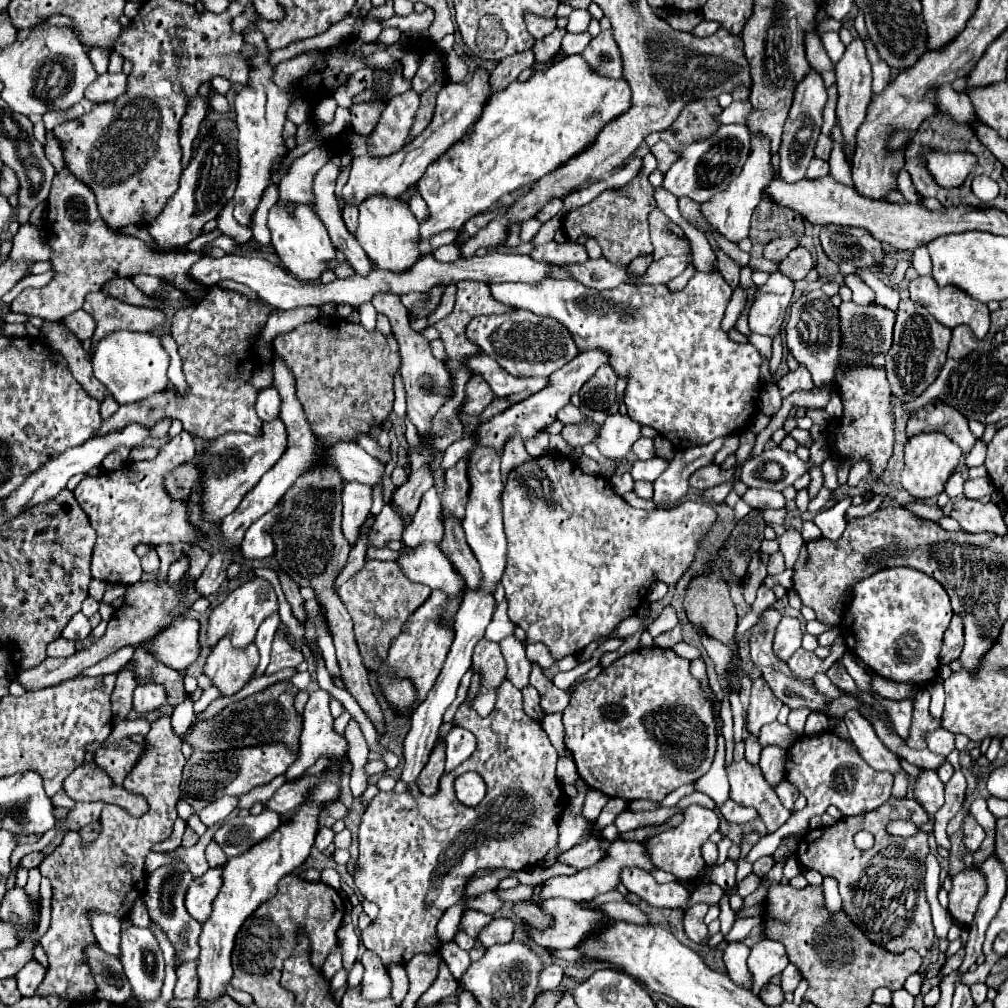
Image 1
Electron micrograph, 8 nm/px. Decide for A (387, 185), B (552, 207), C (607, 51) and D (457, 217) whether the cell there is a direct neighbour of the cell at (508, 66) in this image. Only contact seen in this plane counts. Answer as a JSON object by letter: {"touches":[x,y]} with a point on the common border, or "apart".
{"A":{"touches":[491,82]},"B":"apart","C":"apart","D":{"touches":[505,87]}}

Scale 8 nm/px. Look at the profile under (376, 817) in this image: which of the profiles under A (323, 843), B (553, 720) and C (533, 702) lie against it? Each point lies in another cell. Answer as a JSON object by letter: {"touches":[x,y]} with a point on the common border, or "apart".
{"A":"apart","B":{"touches":[549,739]},"C":{"touches":[526,710]}}

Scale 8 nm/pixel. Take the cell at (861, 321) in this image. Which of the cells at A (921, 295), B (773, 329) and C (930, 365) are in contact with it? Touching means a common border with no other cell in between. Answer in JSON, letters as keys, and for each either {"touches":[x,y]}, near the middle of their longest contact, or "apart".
{"A":"apart","B":"apart","C":{"touches":[892,340]}}

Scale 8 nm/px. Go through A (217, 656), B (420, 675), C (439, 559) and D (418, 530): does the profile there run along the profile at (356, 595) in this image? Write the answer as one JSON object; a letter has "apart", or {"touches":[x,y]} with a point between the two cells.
{"A":"apart","B":{"touches":[405,623]},"C":{"touches":[409,578]},"D":"apart"}

